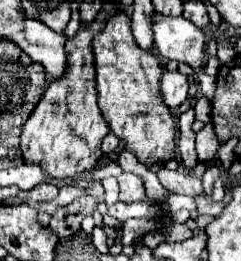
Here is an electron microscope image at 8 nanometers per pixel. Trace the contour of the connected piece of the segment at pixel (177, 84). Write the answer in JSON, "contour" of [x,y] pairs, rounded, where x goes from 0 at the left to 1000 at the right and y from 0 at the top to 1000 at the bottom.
{"contour":[[[685,276],[676,299],[668,299],[668,368],[676,368],[676,391],[726,421],[751,406],[751,391],[776,383],[776,345],[784,345],[784,322],[776,322],[776,291],[751,284],[751,276]]]}

